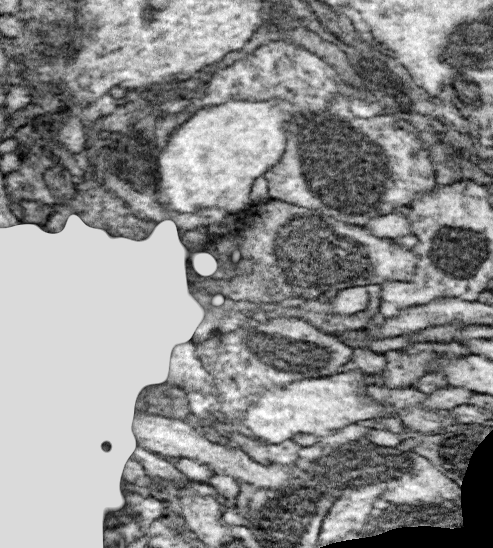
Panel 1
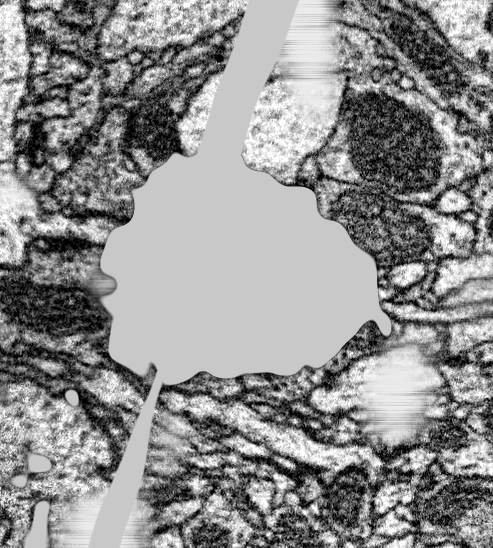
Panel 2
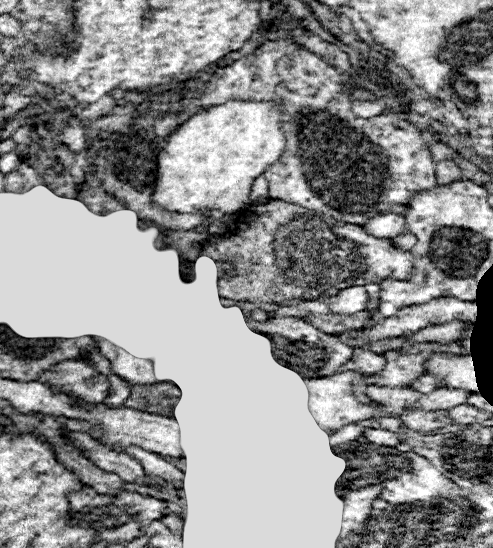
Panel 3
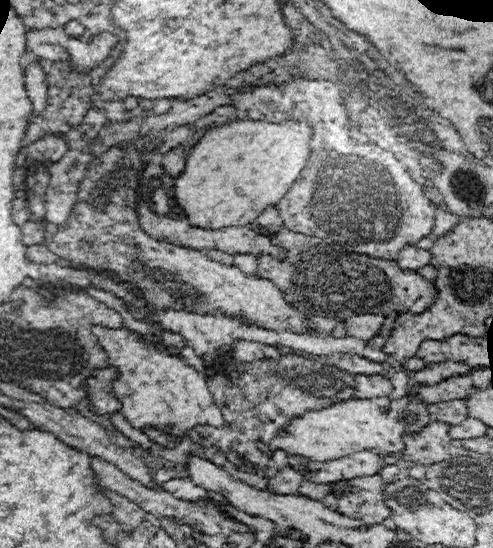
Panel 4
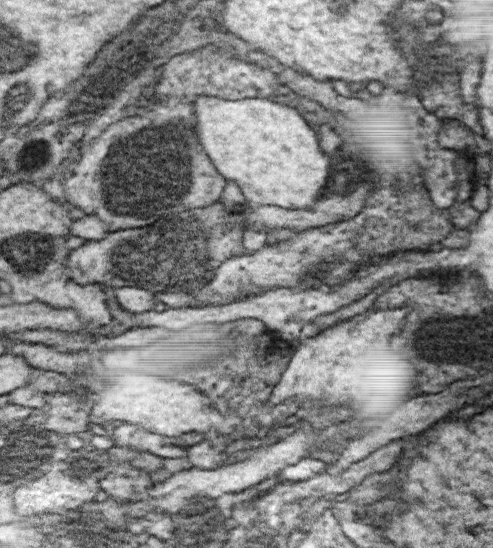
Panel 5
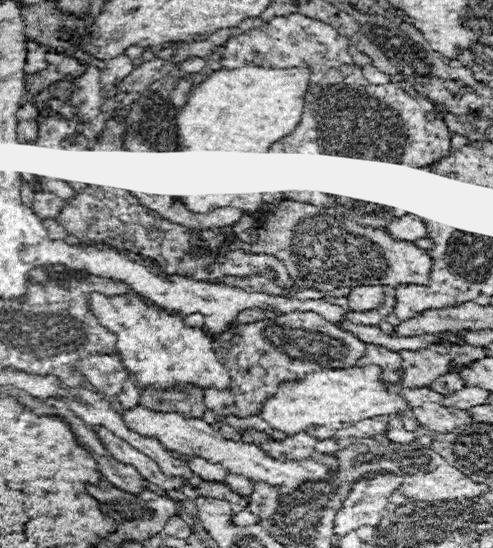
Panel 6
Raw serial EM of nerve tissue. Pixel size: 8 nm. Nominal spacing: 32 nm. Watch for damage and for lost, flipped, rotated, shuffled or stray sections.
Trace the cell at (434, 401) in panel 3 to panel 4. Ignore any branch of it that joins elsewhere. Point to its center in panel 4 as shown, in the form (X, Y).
(470, 428)

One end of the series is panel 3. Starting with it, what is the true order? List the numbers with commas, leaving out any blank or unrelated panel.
3, 1, 6, 2, 5, 4

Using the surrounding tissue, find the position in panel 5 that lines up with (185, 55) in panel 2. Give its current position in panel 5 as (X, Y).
(322, 89)

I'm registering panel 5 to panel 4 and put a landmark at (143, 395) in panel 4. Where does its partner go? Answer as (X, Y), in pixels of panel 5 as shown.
(350, 377)

